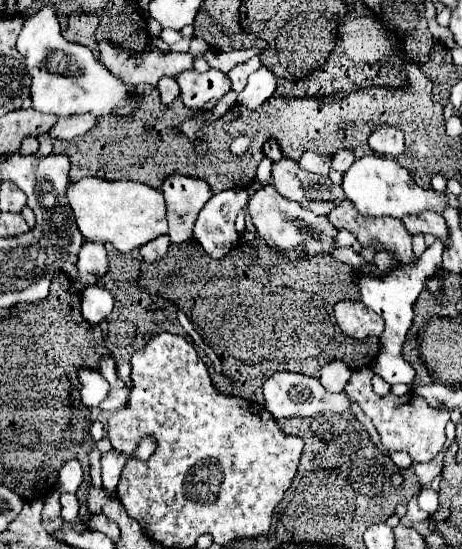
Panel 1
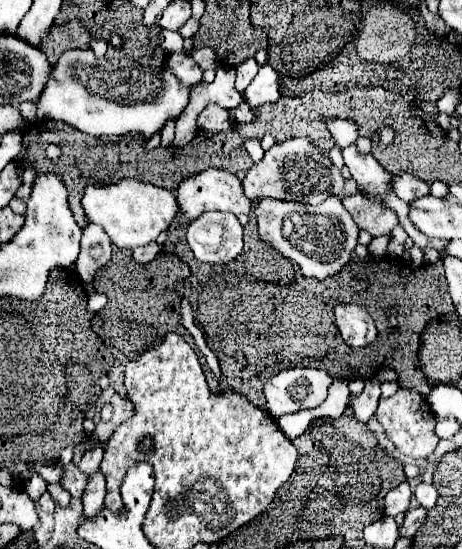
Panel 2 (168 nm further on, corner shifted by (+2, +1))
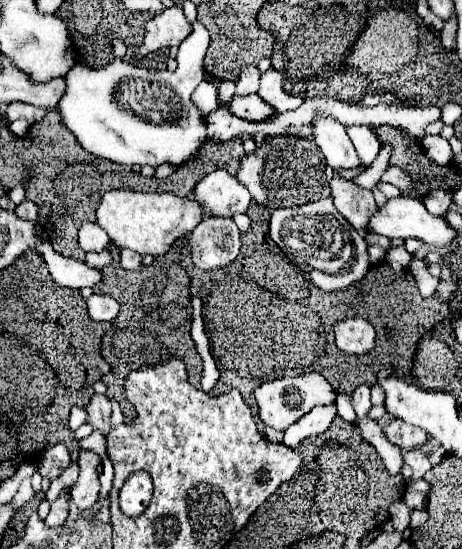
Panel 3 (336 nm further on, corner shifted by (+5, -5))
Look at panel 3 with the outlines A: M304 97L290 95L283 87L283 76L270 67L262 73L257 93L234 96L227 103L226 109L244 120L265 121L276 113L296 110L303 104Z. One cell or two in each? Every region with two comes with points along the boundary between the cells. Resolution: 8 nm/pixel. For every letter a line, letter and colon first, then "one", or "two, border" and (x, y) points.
A: two, border (255, 93), (265, 102), (276, 112)

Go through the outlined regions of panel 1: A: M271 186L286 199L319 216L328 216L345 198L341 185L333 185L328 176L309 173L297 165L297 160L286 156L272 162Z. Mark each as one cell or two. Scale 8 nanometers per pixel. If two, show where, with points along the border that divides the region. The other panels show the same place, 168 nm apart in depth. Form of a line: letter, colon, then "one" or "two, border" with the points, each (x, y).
A: one

